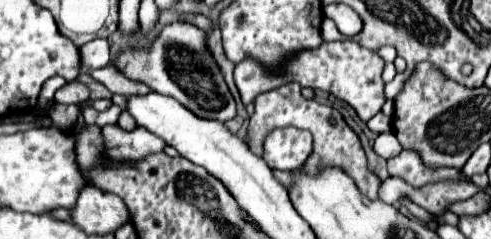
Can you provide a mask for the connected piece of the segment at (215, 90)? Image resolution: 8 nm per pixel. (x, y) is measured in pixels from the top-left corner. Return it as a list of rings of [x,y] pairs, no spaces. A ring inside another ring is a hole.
[[[172,22],[162,28],[148,48],[122,50],[114,66],[130,80],[144,82],[154,92],[172,96],[200,118],[228,122],[236,116],[236,102],[224,82],[222,70],[208,50],[208,34],[192,24]]]

